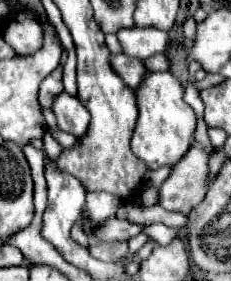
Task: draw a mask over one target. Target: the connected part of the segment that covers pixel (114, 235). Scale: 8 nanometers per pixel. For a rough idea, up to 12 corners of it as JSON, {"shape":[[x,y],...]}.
{"shape":[[109,219],[99,231],[99,241],[127,241],[145,225]]}

